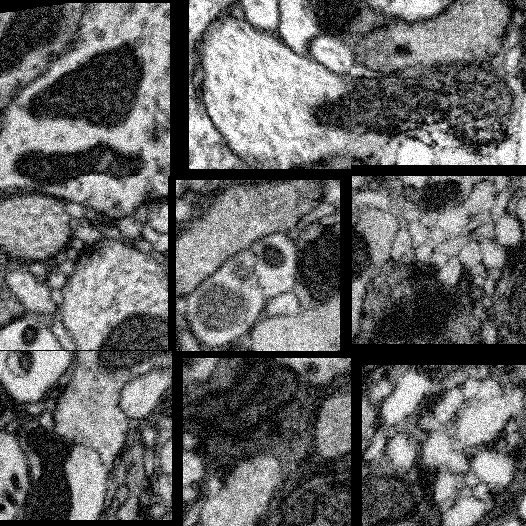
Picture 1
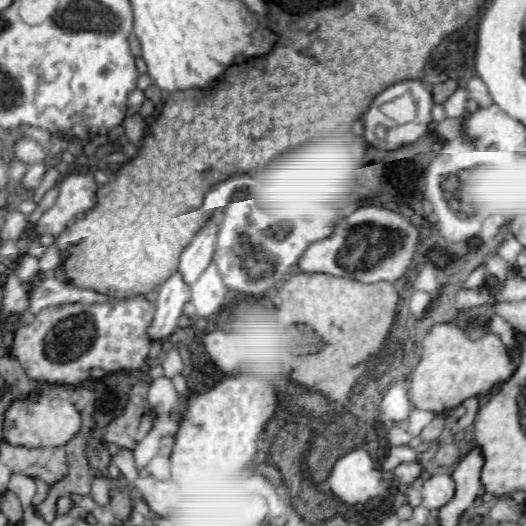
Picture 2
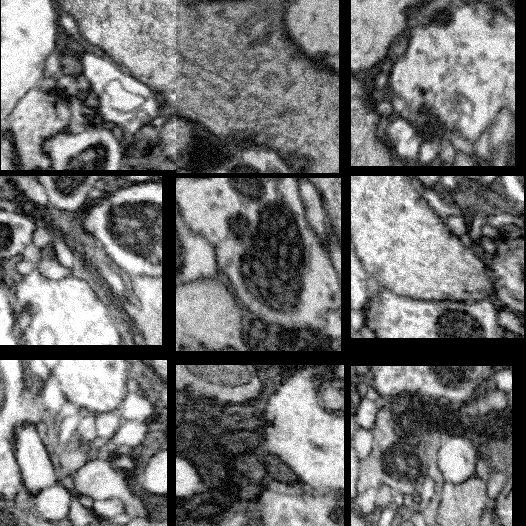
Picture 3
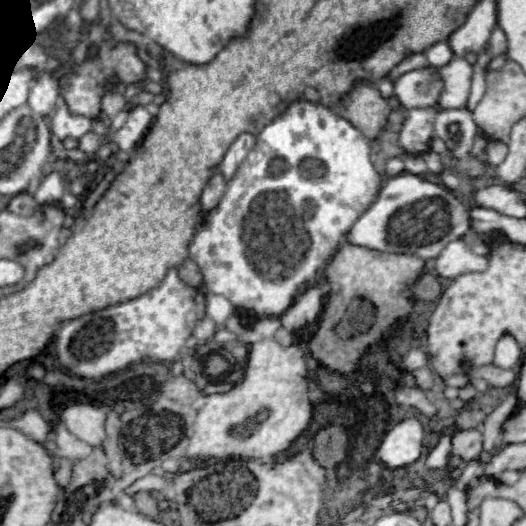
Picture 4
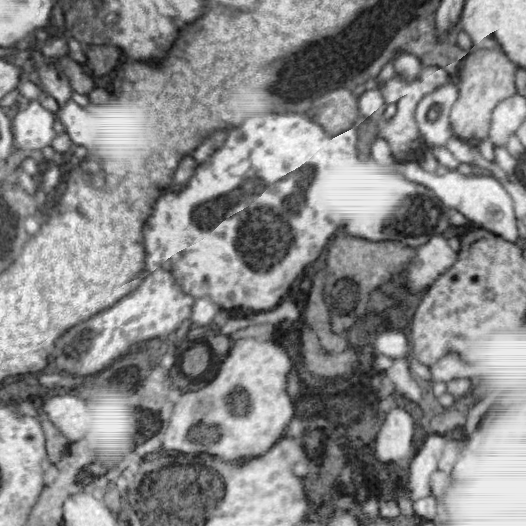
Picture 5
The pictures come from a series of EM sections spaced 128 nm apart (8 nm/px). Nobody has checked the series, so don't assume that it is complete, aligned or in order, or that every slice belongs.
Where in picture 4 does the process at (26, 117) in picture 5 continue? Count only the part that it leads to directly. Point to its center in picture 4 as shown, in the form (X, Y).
(65, 125)

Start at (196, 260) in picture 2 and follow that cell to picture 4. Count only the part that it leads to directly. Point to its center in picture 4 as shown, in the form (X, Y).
(236, 154)

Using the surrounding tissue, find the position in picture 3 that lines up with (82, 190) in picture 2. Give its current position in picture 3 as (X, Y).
(426, 199)

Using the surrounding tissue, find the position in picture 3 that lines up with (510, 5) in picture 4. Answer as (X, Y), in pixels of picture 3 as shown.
(43, 21)

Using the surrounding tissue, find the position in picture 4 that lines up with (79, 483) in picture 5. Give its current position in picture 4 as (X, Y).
(100, 488)

